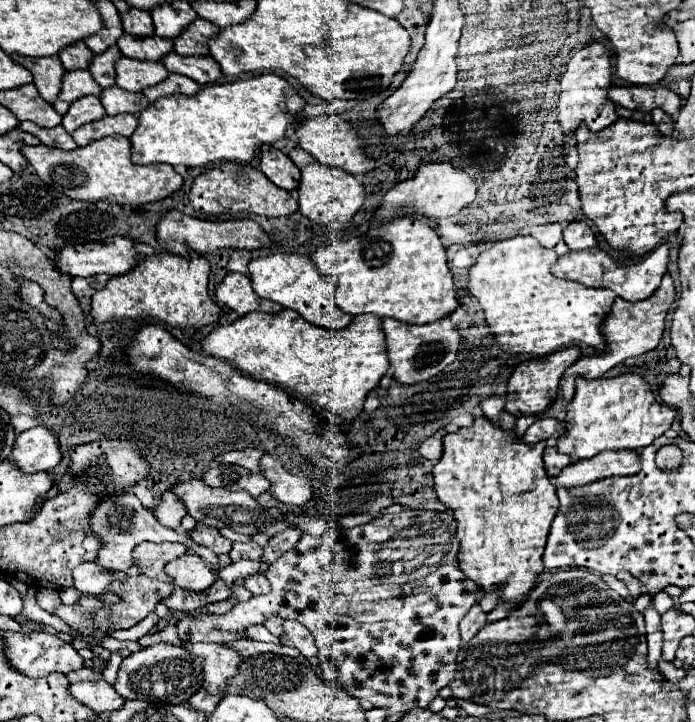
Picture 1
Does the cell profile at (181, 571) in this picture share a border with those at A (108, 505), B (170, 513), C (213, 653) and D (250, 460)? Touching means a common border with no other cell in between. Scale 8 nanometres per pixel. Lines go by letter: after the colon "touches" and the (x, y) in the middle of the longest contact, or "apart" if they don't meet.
A: touches (203, 560)
B: apart
C: apart
D: apart

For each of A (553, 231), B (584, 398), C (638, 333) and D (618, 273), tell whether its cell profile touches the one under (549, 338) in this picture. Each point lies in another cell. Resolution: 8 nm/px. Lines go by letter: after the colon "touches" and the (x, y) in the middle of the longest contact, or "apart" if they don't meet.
A: touches (542, 244)
B: apart
C: touches (600, 326)
D: touches (578, 282)

